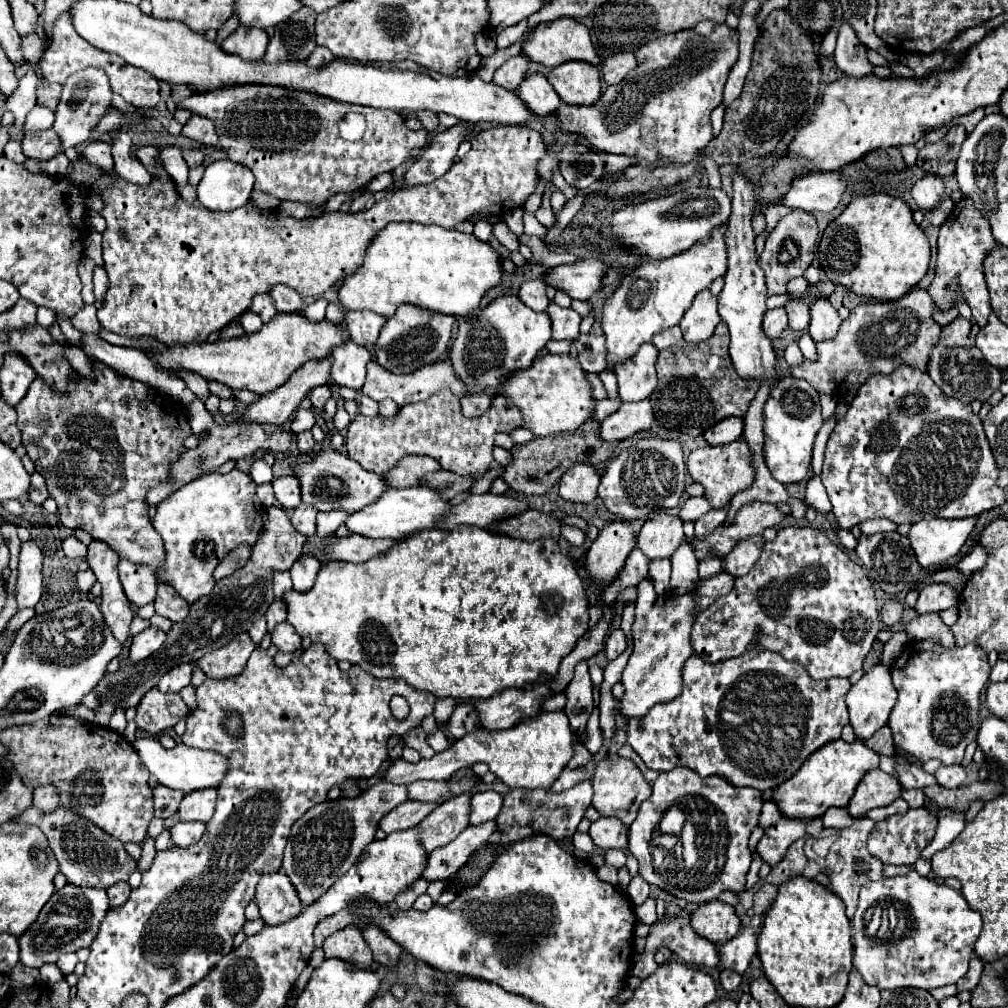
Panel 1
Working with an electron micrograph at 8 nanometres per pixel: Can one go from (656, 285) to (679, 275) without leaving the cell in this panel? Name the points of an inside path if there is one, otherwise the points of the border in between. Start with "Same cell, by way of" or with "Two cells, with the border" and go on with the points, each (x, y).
Same cell, by way of (670, 292)

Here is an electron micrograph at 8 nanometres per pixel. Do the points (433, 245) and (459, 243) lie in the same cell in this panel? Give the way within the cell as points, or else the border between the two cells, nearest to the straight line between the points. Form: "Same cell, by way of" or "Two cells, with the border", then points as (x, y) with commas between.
Same cell, by way of (446, 245)

